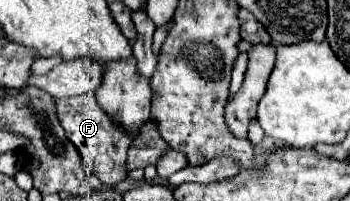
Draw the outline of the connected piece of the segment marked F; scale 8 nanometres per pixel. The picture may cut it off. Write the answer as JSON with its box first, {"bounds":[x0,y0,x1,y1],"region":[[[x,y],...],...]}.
{"bounds":[57,95,129,185],"region":[[[77,95],[67,99],[57,99],[59,121],[67,133],[67,139],[79,149],[83,157],[83,167],[89,173],[95,173],[105,185],[117,185],[127,179],[127,149],[129,137],[123,129],[115,127],[107,113],[97,105],[95,95]]]}

